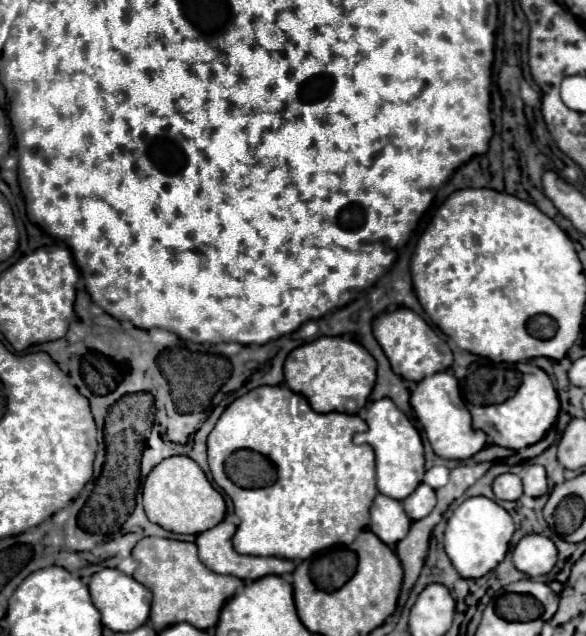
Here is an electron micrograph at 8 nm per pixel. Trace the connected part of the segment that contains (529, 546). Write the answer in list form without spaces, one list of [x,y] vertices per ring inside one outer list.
[[[541,534],[521,538],[521,542],[513,550],[515,568],[531,578],[549,574],[555,562],[557,562],[557,548],[547,536]]]

